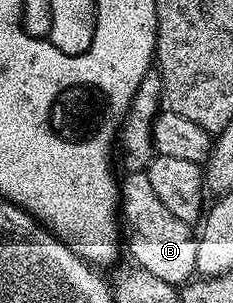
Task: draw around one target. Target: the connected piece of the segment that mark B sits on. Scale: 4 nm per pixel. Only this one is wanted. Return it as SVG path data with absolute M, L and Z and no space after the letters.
M132 171L121 179L121 235L125 240L125 251L132 255L141 269L161 277L161 281L183 285L196 274L197 245L199 244L192 224L173 217L169 209L153 193L152 182L146 171Z

